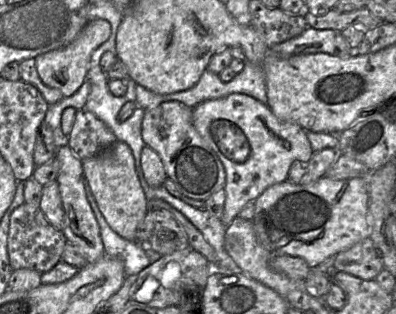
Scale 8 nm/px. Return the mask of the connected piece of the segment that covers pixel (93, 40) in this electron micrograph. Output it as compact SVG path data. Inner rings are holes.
M104 19L90 21L79 36L68 46L41 54L35 58L38 75L48 87L59 90L64 97L70 97L87 80L91 55L111 35L110 23Z

